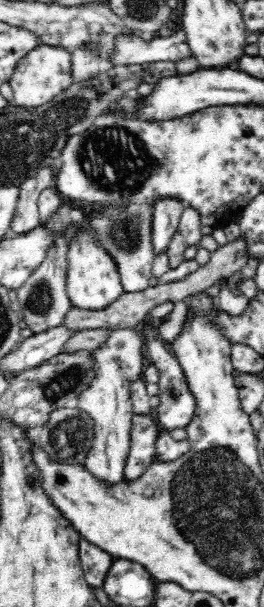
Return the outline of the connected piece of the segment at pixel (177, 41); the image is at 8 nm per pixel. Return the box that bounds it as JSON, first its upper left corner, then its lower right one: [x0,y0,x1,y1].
[114,28,192,64]

